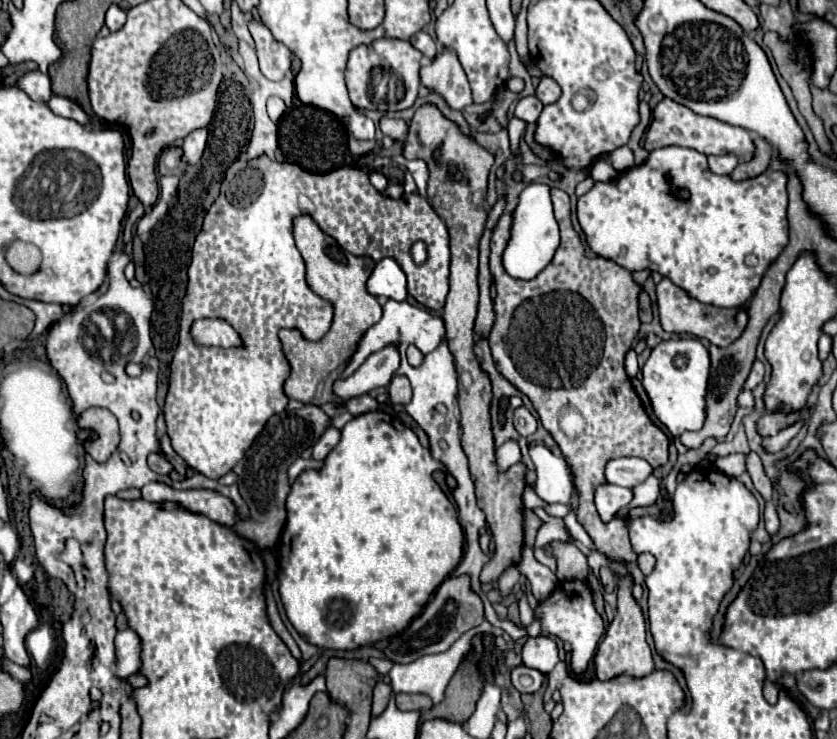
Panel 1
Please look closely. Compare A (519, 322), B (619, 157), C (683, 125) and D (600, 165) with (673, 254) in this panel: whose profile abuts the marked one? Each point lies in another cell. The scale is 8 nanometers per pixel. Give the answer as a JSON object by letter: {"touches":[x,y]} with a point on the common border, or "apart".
{"A":{"touches":[615,263]},"B":{"touches":[627,169]},"C":{"touches":[681,146]},"D":{"touches":[607,181]}}

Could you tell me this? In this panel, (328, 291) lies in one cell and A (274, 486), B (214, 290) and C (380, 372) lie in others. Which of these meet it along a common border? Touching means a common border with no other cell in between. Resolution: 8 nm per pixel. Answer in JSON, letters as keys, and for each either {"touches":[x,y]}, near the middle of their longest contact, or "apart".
{"A":{"touches":[313,404]},"B":{"touches":[305,335]},"C":{"touches":[333,391]}}

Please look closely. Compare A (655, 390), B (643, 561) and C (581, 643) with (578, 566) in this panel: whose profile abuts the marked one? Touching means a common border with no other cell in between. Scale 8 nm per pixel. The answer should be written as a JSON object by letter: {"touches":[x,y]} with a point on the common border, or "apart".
{"A":"apart","B":"apart","C":{"touches":[572,580]}}

